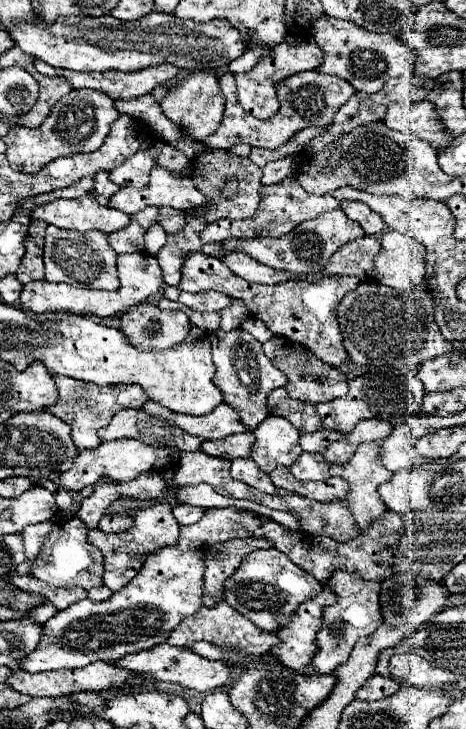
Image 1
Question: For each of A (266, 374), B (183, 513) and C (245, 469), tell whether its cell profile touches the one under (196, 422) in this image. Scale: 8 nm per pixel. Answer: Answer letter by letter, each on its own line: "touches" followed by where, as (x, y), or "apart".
A: touches (236, 414)
B: apart
C: apart

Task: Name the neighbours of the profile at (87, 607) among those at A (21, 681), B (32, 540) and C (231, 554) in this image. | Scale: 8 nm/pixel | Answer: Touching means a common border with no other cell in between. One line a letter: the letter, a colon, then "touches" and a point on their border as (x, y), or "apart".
A: touches (65, 668)
B: apart
C: touches (205, 560)

